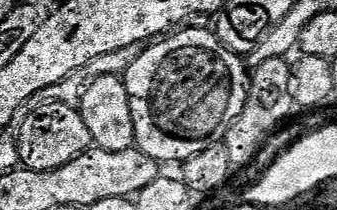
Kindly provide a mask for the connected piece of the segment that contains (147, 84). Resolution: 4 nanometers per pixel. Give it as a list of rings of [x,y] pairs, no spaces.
[[[193,26],[182,27],[150,43],[145,52],[123,73],[127,94],[131,98],[136,147],[158,162],[184,162],[199,154],[199,150],[207,150],[207,146],[222,143],[235,118],[243,114],[243,106],[247,102],[251,72],[246,61],[216,31],[189,27]]]

